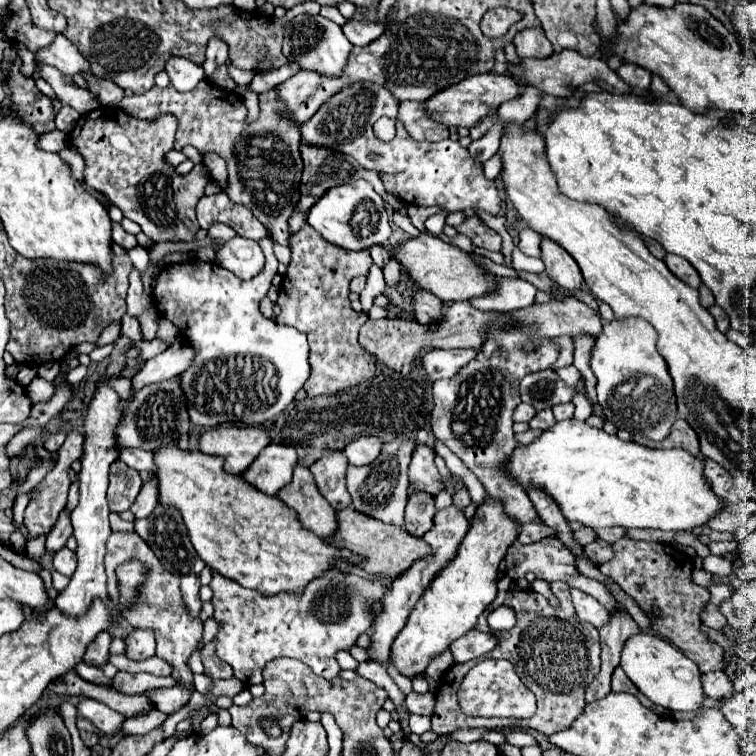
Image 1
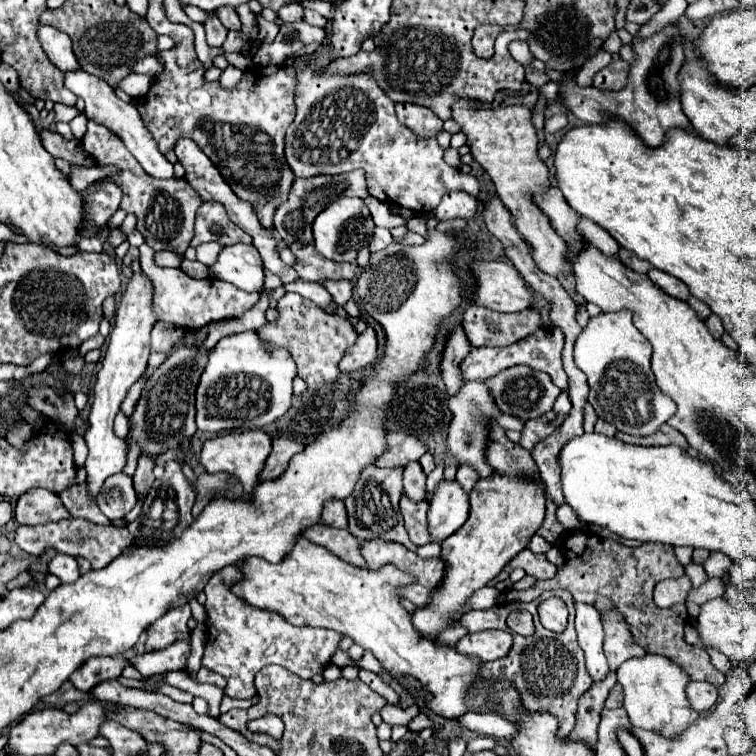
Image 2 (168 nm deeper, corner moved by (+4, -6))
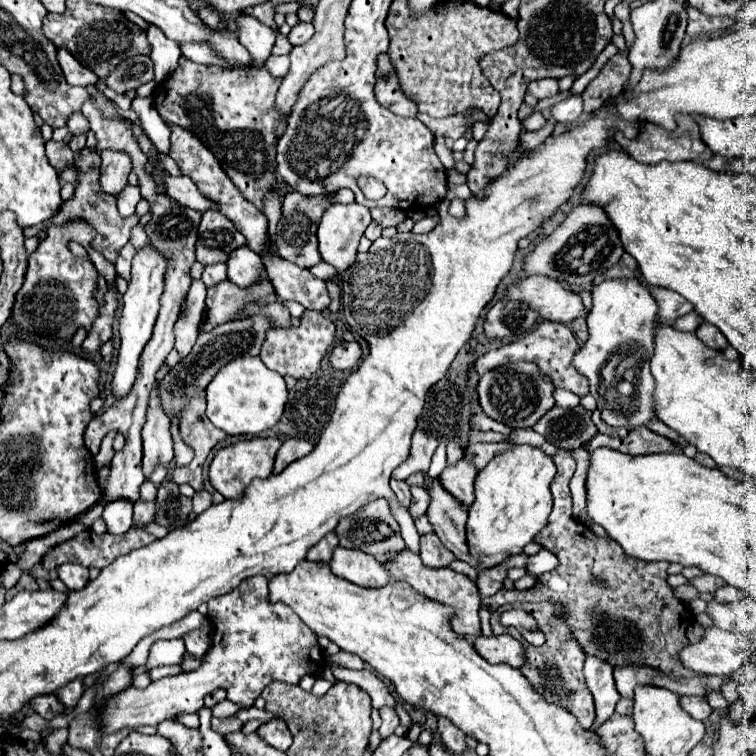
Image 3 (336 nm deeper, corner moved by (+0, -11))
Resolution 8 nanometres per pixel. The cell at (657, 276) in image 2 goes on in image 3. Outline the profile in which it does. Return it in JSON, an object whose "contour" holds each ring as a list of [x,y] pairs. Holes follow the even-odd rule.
{"contour":[[[650,288],[650,292],[654,300],[658,300],[658,306],[660,306],[658,316],[666,324],[672,324],[676,318],[694,310],[694,306],[676,292],[668,292],[666,288]]]}

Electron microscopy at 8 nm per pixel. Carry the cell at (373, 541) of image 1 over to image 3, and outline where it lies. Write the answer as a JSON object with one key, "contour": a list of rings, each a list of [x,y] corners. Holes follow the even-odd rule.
{"contour":[[[402,550],[402,552],[396,552],[390,556],[390,560],[384,564],[384,568],[390,572],[392,578],[396,580],[404,580],[408,582],[416,592],[420,592],[422,596],[430,598],[430,600],[436,600],[440,604],[446,604],[446,606],[452,606],[456,616],[452,618],[452,628],[462,634],[462,636],[472,636],[472,638],[478,638],[480,636],[480,618],[478,618],[478,610],[480,610],[480,594],[478,594],[478,588],[476,584],[464,576],[464,574],[458,574],[450,568],[442,568],[442,570],[432,570],[432,568],[424,568],[422,560],[418,554],[412,554],[408,550]]]}

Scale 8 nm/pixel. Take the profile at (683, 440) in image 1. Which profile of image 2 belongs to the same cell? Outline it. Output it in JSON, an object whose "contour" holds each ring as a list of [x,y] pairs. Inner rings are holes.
{"contour":[[[670,425],[660,427],[660,431],[650,437],[632,437],[632,435],[624,435],[624,433],[616,433],[616,439],[624,441],[624,443],[632,443],[632,445],[678,445],[684,451],[688,449],[684,435],[676,429],[672,429]]]}

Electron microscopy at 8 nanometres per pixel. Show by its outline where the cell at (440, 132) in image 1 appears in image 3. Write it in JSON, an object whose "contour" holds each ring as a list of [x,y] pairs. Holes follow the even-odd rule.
{"contour":[[[388,54],[378,56],[378,68],[376,68],[376,86],[374,86],[376,100],[384,104],[388,110],[392,110],[398,116],[414,118],[418,114],[418,108],[412,100],[406,98],[398,84],[398,76],[394,66],[390,64]]]}

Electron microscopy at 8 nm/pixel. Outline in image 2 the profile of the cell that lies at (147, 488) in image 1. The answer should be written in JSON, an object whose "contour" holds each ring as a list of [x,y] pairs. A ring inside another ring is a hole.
{"contour":[[[140,455],[136,473],[132,477],[134,479],[134,489],[136,489],[136,495],[138,495],[138,501],[144,501],[148,497],[148,491],[150,491],[150,487],[154,483],[152,469],[154,469],[154,459],[144,459],[144,455]]]}

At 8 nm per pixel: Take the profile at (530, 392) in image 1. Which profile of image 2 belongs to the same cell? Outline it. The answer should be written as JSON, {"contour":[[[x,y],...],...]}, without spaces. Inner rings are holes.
{"contour":[[[524,365],[504,369],[496,377],[492,377],[490,383],[492,383],[492,395],[496,395],[496,403],[500,403],[502,413],[520,417],[524,421],[552,411],[552,405],[560,395],[560,389],[552,383],[552,379],[546,373],[532,371],[530,367],[524,367]]]}

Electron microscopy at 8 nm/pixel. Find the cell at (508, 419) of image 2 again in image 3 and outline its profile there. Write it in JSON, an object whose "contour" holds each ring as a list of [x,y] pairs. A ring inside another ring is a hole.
{"contour":[[[482,412],[470,418],[470,428],[472,428],[472,430],[482,430],[482,432],[492,430],[492,432],[500,432],[500,434],[504,434],[504,436],[512,432],[512,428],[508,428],[508,426],[504,426],[504,424],[492,420],[492,418],[488,418],[488,416],[484,416]]]}

